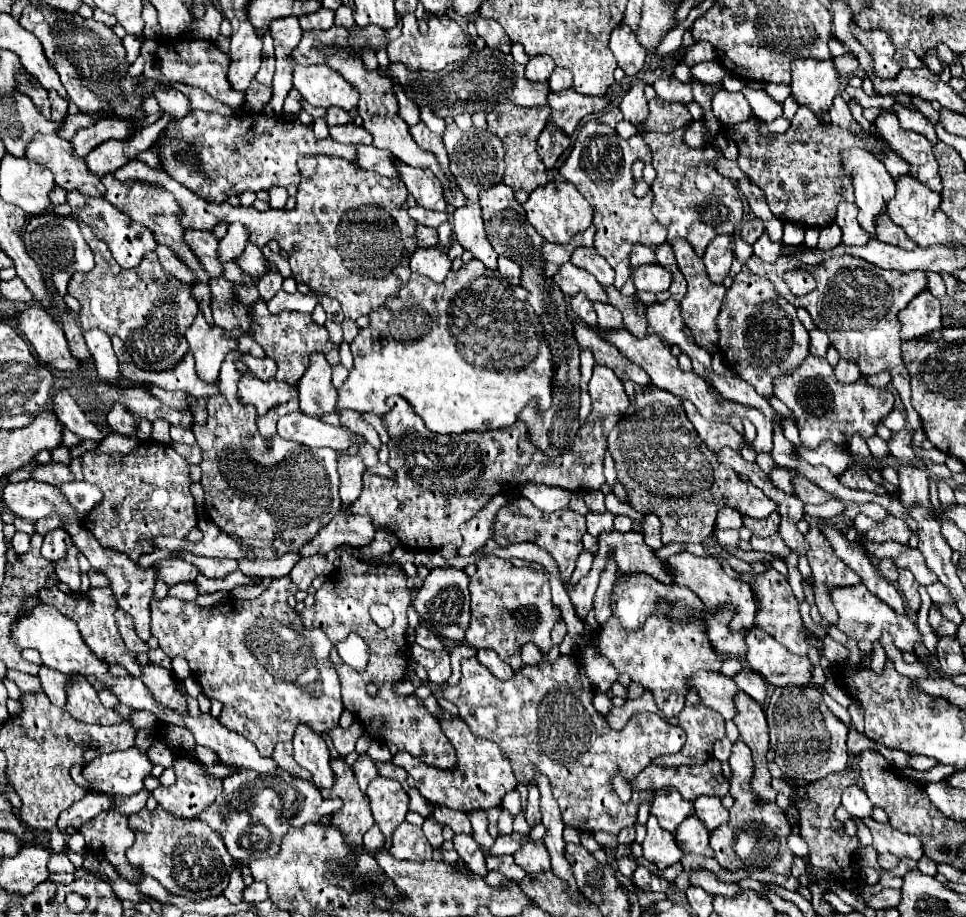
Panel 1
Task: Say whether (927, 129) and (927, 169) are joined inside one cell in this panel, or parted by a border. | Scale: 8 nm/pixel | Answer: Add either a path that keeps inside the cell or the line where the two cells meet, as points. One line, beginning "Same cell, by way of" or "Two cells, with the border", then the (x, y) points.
Two cells, with the border (892, 110), (900, 120), (903, 128), (921, 133), (933, 144)

